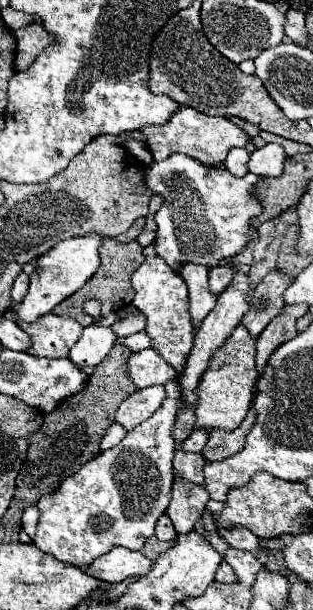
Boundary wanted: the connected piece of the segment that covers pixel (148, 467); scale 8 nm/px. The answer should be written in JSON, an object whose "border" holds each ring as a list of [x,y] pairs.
{"border":[[[180,379],[168,381],[166,401],[150,419],[132,429],[120,445],[108,449],[82,465],[82,469],[70,475],[50,495],[40,497],[36,507],[40,509],[38,529],[34,545],[42,551],[58,557],[58,561],[86,567],[112,547],[126,547],[140,551],[148,537],[154,535],[154,527],[160,515],[164,515],[170,503],[170,489],[174,483],[172,459],[176,443],[172,441],[172,421],[180,409]]]}

